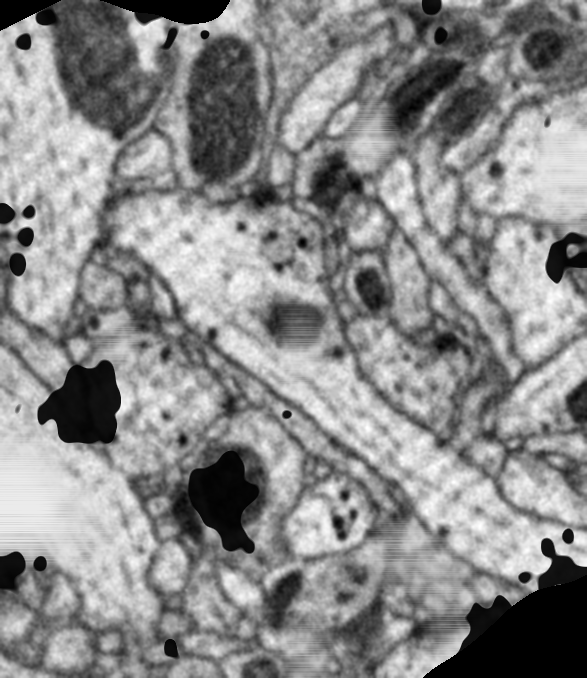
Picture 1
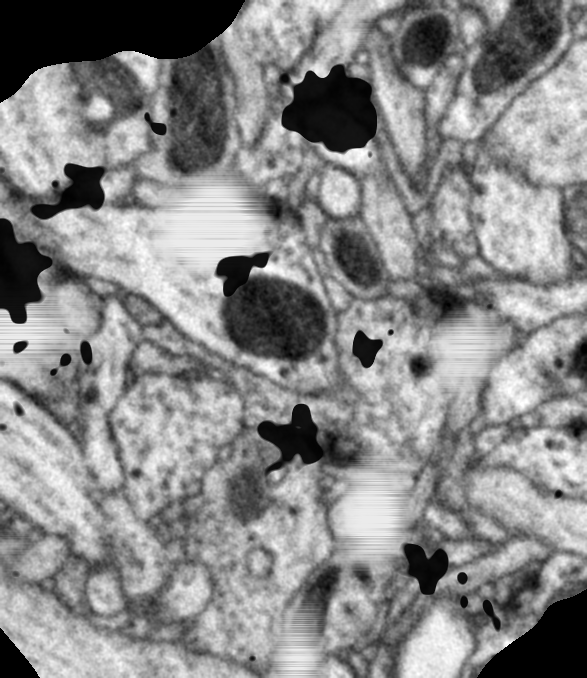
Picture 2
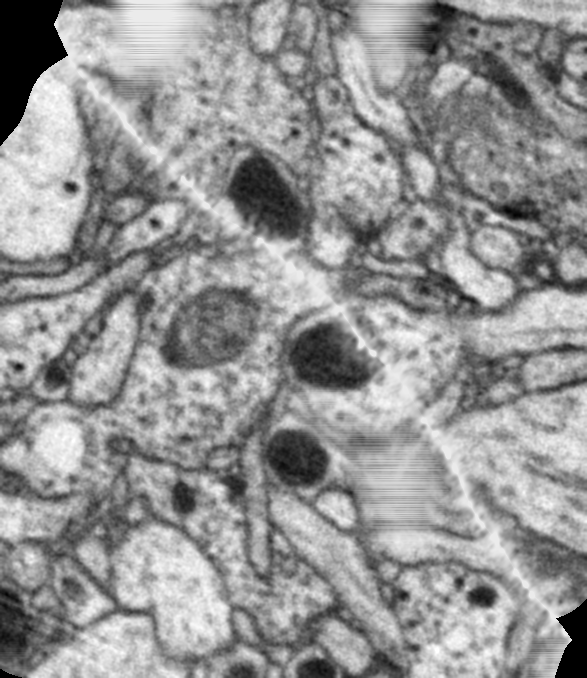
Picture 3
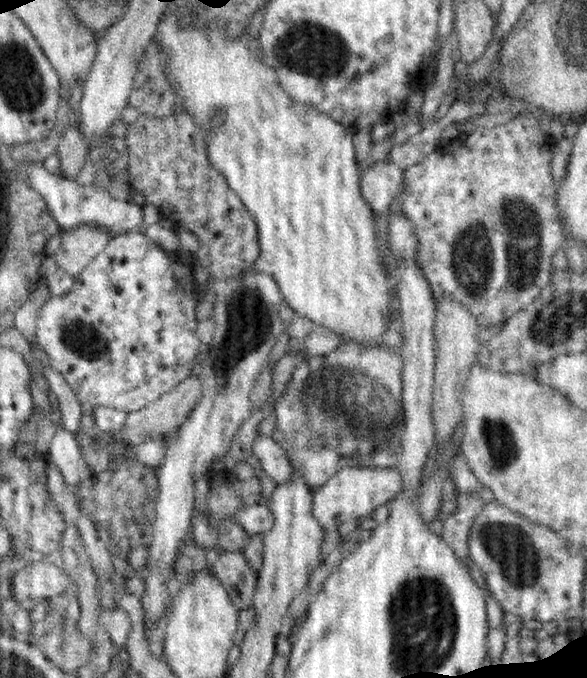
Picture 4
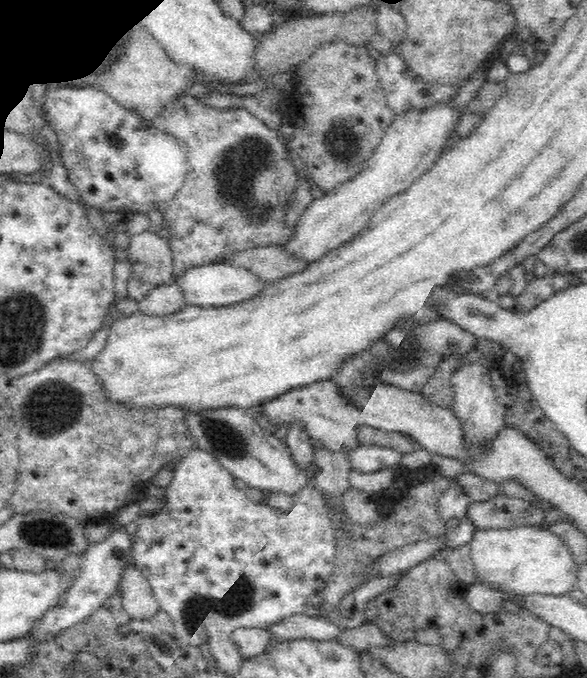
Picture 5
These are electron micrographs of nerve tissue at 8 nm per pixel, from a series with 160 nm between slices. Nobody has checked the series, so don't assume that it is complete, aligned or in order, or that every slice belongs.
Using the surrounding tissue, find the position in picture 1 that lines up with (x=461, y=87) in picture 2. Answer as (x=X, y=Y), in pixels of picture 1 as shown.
(x=493, y=111)

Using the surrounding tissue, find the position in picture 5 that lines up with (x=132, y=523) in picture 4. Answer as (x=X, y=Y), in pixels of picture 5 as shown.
(x=437, y=595)

